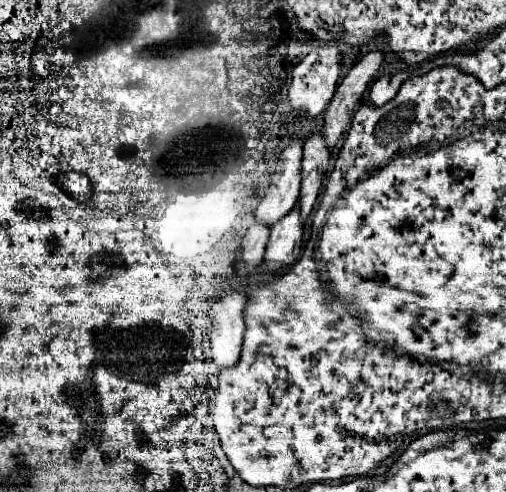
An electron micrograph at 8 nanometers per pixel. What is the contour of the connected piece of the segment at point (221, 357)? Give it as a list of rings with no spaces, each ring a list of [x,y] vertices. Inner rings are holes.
[[[229,291],[211,307],[213,327],[211,327],[211,361],[219,369],[235,367],[241,357],[241,343],[243,343],[243,309],[247,297]]]

